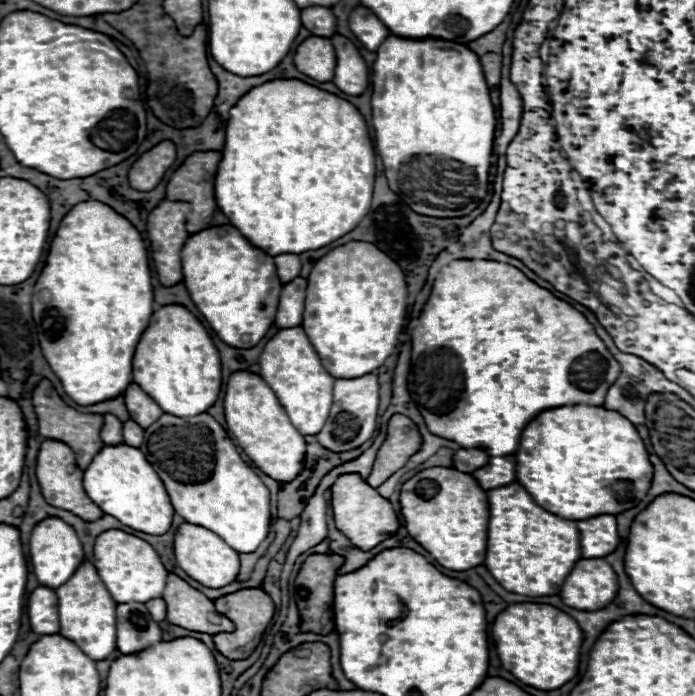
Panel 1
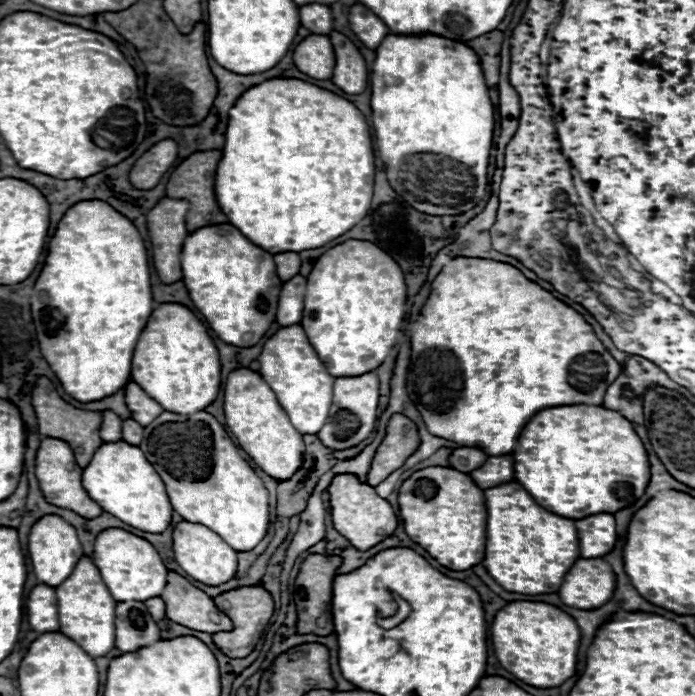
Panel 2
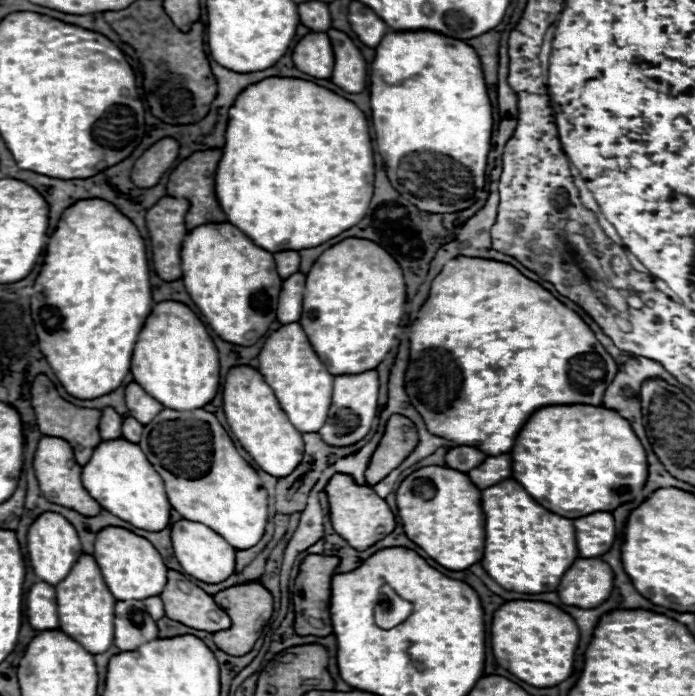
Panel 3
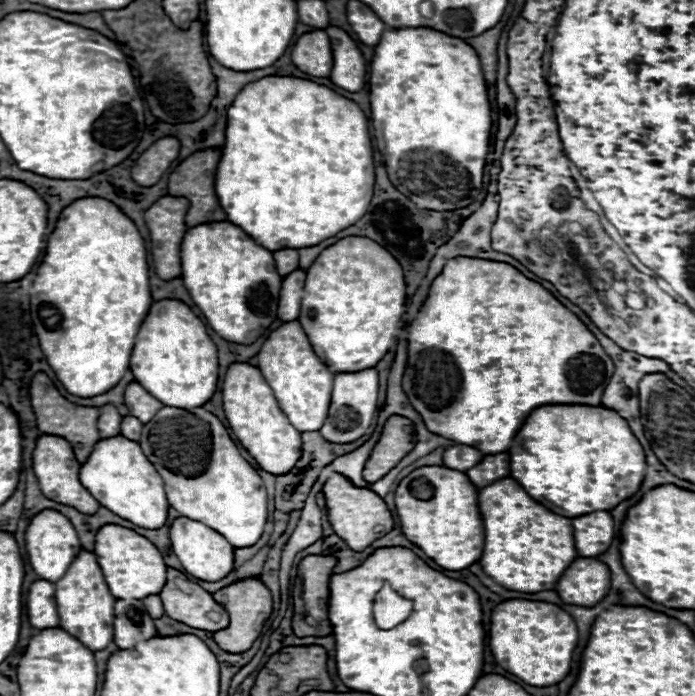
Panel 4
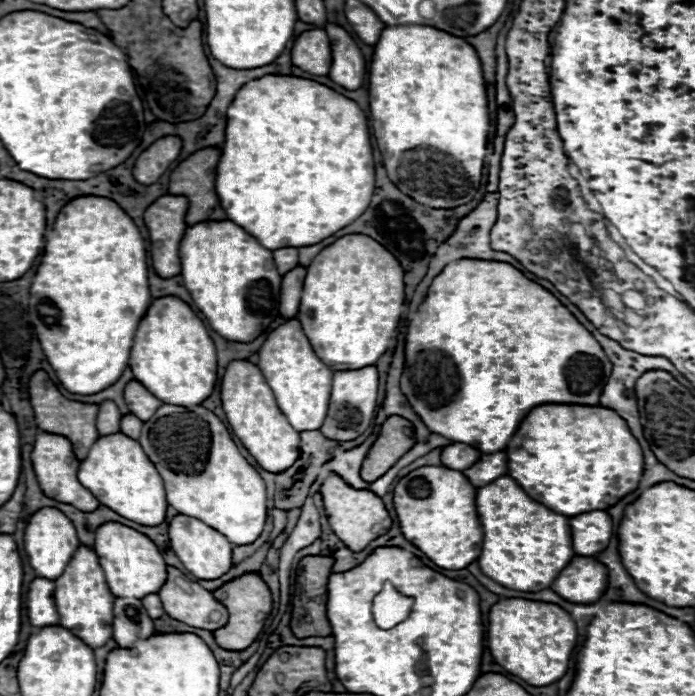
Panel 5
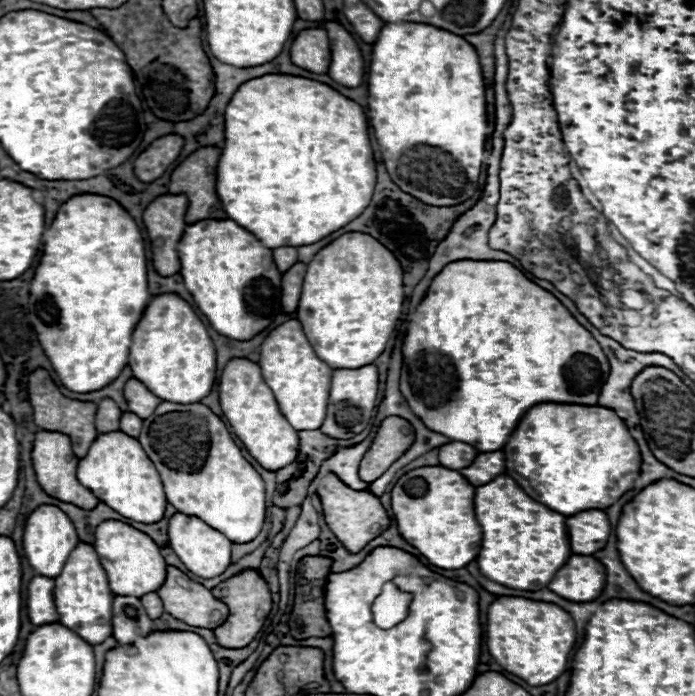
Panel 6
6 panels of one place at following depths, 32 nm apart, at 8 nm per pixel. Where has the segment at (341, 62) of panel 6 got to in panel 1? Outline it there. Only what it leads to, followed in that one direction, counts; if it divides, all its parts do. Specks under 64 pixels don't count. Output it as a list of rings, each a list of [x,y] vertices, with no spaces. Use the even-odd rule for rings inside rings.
[[[332,36],[332,44],[336,50],[338,68],[334,72],[334,84],[350,96],[360,96],[368,88],[368,66],[360,56],[358,48],[344,36]]]

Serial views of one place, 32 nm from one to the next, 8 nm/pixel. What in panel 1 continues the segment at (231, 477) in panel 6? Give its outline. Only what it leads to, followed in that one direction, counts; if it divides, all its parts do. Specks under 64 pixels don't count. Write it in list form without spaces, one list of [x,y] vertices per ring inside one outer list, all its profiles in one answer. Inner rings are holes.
[[[164,414],[158,418],[150,428],[144,430],[142,454],[152,464],[156,474],[166,486],[170,502],[188,524],[202,526],[214,534],[218,534],[228,546],[232,546],[240,554],[254,552],[270,532],[270,492],[258,474],[240,458],[234,442],[228,438],[226,430],[210,416],[190,416],[190,418],[176,418]]]

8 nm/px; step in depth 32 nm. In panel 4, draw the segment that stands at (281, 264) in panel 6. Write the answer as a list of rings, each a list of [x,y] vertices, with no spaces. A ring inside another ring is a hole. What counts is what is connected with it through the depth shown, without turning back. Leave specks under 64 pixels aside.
[[[286,248],[286,250],[280,250],[280,252],[274,252],[274,260],[276,260],[278,274],[284,278],[298,268],[298,250]]]

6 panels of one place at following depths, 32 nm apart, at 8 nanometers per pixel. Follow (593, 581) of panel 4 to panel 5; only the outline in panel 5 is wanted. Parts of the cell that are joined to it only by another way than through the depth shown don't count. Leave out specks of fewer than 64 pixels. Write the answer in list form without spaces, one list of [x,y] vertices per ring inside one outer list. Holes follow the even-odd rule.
[[[574,556],[554,580],[552,590],[572,604],[594,604],[608,586],[608,568],[596,558]]]

